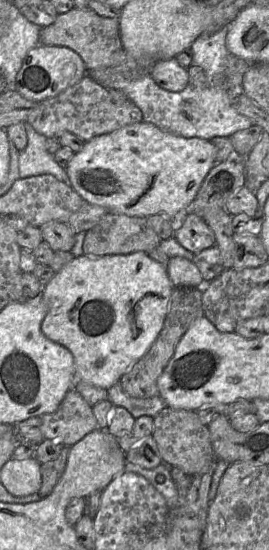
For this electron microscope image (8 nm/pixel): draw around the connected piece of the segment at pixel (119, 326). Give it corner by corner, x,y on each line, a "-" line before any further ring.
145,252
105,256
83,254
66,263
43,286
41,297
47,304
47,314
41,323
41,331
48,339
73,354
75,382
80,380
108,389
120,382
121,376
148,352
157,339
164,325
173,289
164,266

